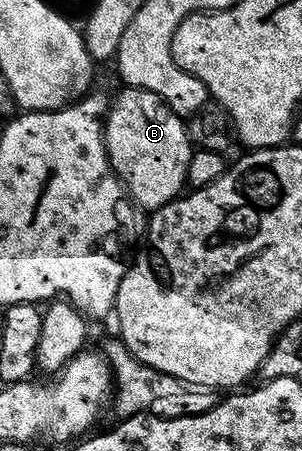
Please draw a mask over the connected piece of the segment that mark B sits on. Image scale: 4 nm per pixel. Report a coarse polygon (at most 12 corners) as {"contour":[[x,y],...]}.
{"contour":[[121,88],[108,162],[141,210],[181,196],[194,146],[158,95]]}

